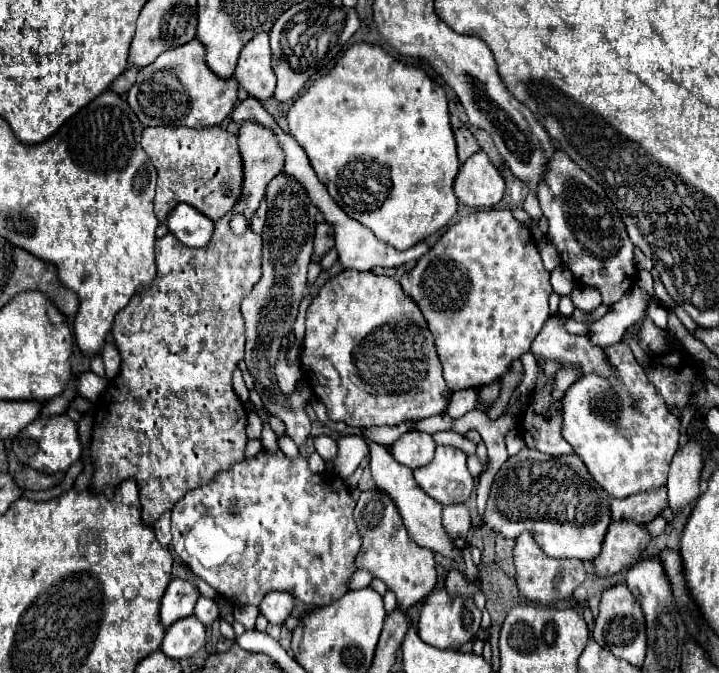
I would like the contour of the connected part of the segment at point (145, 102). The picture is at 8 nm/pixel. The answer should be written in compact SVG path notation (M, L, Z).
M191 40L179 48L163 52L153 64L137 74L137 82L127 94L131 110L143 126L187 126L207 128L219 124L237 102L237 80L221 80L205 66L205 48Z

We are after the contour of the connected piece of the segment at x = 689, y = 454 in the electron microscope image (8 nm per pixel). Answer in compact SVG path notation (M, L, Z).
M687 442L677 450L669 466L667 478L667 500L673 512L681 512L699 496L699 474L703 468L701 442Z

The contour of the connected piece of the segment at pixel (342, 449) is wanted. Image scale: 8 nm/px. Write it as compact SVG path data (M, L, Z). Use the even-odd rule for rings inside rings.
M341 436L337 438L339 454L335 460L335 474L345 478L355 472L355 468L369 456L369 444L361 436Z

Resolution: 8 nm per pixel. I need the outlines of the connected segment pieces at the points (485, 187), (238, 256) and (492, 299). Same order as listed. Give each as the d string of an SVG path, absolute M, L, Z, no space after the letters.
M479 150L461 164L453 190L457 200L465 206L491 208L503 198L505 182L499 170L489 162L487 154Z
M255 122L241 124L237 138L243 160L243 192L235 208L215 222L215 232L203 248L189 248L173 234L159 238L155 244L157 278L153 286L135 296L115 316L113 324L115 344L121 354L121 372L109 382L95 406L95 422L89 444L93 458L89 490L99 490L103 496L109 496L123 480L135 478L143 508L141 520L145 526L155 524L155 520L169 512L185 492L209 484L219 472L243 460L243 450L247 444L247 412L231 388L231 374L243 360L245 328L241 302L259 280L263 238L251 228L243 236L235 236L229 228L229 220L235 212L243 212L245 218L255 214L265 198L269 182L283 168L283 152L275 140L275 134Z
M475 210L461 218L415 264L415 268L401 278L401 286L421 308L429 324L443 364L443 378L453 392L485 386L501 378L509 364L529 350L533 338L551 316L547 306L551 296L549 272L543 268L533 234L517 222L509 210Z

